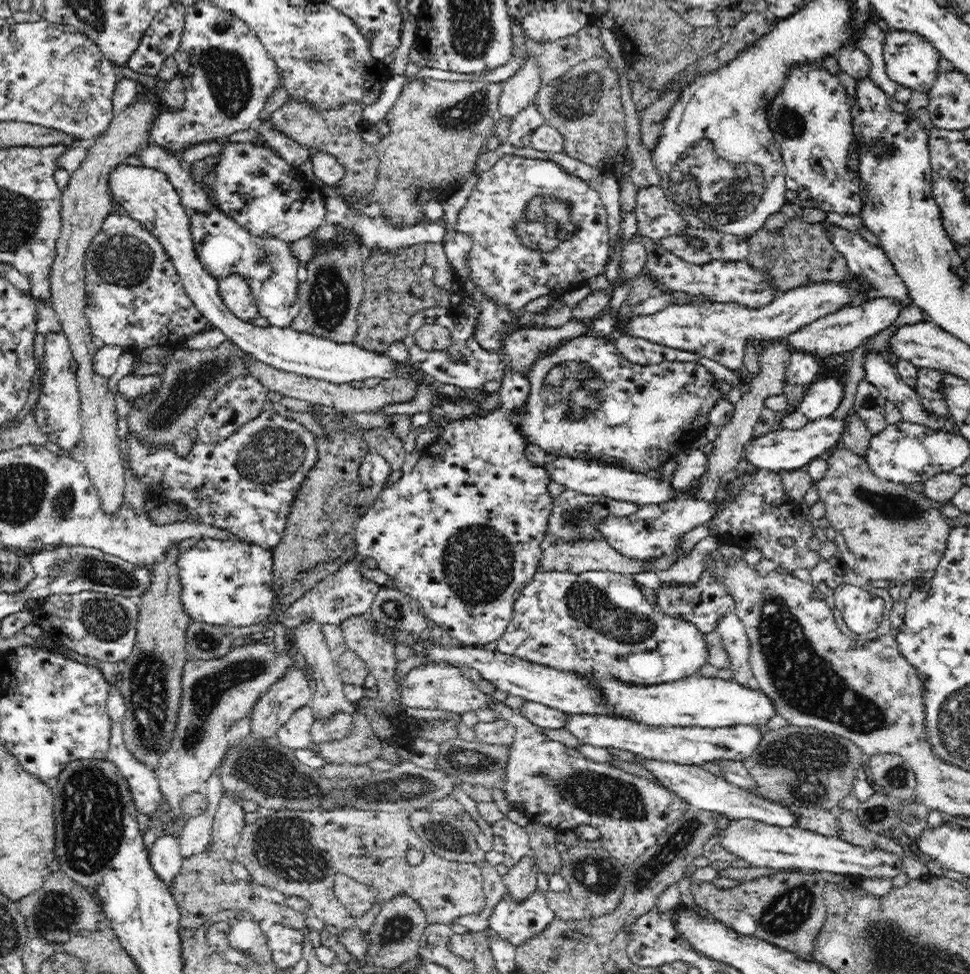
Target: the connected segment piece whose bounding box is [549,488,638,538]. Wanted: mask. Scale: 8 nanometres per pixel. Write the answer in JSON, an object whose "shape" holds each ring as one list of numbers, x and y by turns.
{"shape":[[564,489,555,499,553,513,549,522,550,535,563,538,587,536,598,538,599,534,594,522,604,518,606,514,628,516,638,506,606,496,594,496]]}

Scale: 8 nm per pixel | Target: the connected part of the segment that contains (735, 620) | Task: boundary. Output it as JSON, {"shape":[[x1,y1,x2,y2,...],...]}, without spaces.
{"shape":[[723,612,716,620,716,633,722,641,722,649,728,656,728,669,732,671,732,680,744,687,759,689,758,682,754,679,750,656,752,645,745,624,734,612]]}

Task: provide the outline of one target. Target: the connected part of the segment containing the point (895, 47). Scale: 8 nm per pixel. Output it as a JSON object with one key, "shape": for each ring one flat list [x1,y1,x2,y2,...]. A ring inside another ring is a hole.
{"shape":[[892,28,885,34,885,43,883,44,885,71,890,80,911,88,914,91,924,92,930,90,932,82,939,75,937,63,941,59,940,53,935,51,930,46,930,43,927,43,924,39,920,39,916,35,891,30]]}

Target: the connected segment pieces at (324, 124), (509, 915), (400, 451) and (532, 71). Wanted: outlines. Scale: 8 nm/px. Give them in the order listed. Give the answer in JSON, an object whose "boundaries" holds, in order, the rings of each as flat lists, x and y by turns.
{"boundaries":[[[289,99,286,104,273,112,272,120,269,121,269,126,272,127,274,131,282,133,284,137,288,137,290,140,296,141,298,144,309,147,309,149,313,151,324,151,328,154,333,154,342,164,344,164,346,170,343,180,339,183,340,189,343,193,341,198,344,199,344,195,352,196,363,202,365,193,369,189,372,189,375,184,378,157,374,155,372,145,362,141,362,139,360,139,360,135,358,135,363,124,361,121,362,110,363,108,360,105,349,104,337,111,316,113,312,107,308,105,298,105]],[[534,893,526,902,518,905,512,899,505,896,502,902,499,902,489,918,489,928,491,932,497,934,501,940,508,942,512,947,526,946,532,938,544,936,544,931,553,923,554,912,548,906,544,894]],[[374,429,362,431,360,437,368,444,370,452,380,454,390,463,393,470,401,470,407,455,404,449,404,441,401,437,396,437,388,431]],[[527,56,522,68,511,79,502,81,500,88,499,118,513,117,520,108,534,102,539,92,540,75,536,63]]]}

